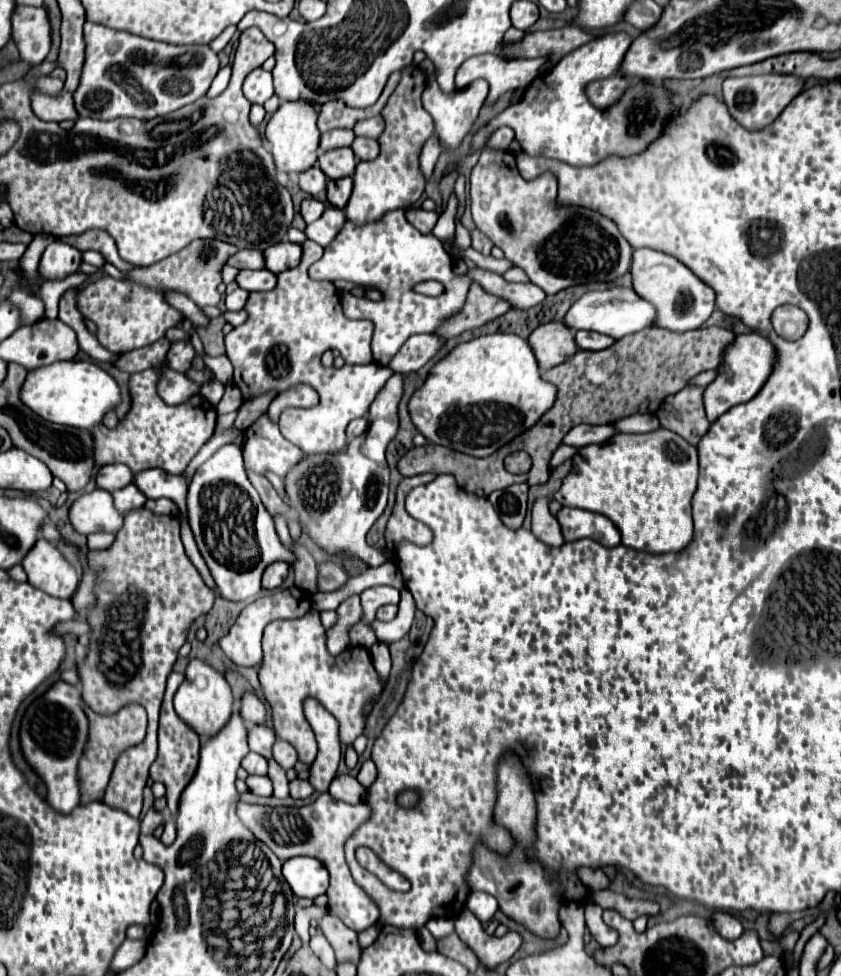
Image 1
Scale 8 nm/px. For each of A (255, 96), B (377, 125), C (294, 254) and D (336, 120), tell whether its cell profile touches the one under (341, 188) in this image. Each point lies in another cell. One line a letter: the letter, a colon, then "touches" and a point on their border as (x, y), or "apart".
A: apart
B: apart
C: apart
D: apart

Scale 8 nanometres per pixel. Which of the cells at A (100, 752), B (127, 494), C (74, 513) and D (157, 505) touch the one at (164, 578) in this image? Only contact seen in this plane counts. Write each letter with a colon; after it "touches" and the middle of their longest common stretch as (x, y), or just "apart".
A: touches (114, 712)
B: touches (133, 509)
C: touches (122, 524)
D: touches (158, 513)

